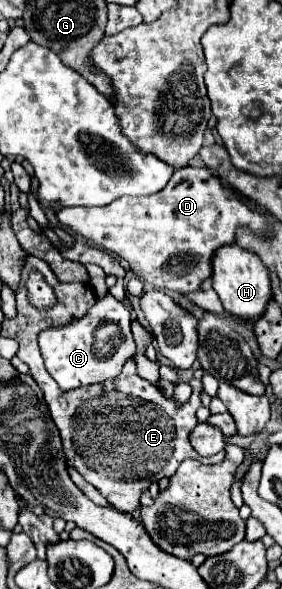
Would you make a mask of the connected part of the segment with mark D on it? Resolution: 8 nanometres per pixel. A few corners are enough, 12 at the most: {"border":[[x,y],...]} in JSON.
{"border":[[206,167],[150,197],[56,219],[156,289],[198,291],[238,227],[264,233]]}

